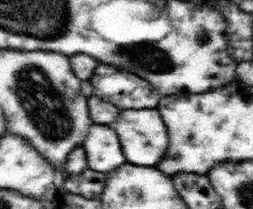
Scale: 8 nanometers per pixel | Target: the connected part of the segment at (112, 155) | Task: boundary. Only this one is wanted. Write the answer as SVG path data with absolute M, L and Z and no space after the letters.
M92 126L84 141L87 165L96 172L107 173L126 163L118 136L108 126Z

